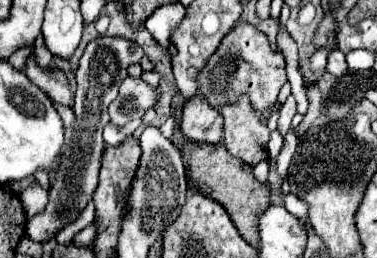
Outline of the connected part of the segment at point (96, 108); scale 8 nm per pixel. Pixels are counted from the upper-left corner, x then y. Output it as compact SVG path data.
M98 38L92 40L84 56L80 58L80 66L76 70L76 100L74 100L74 130L68 138L58 166L52 172L50 188L48 188L48 204L36 216L32 216L26 224L26 236L34 242L48 242L54 238L66 224L76 222L80 212L94 196L94 188L98 186L98 164L102 160L102 152L106 150L106 142L102 138L102 128L110 122L108 106L118 96L120 82L128 76L128 66L132 62L140 62L144 56L142 48L136 42L128 42L122 38Z

